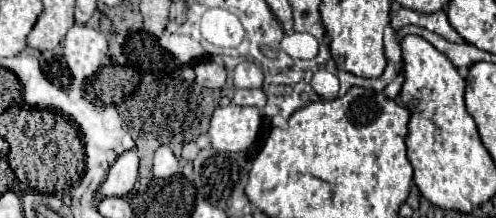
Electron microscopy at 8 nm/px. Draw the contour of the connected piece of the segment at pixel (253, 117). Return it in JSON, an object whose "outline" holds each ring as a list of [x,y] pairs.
{"outline":[[[219,106],[211,116],[209,138],[219,152],[249,150],[261,126],[261,112],[253,106]]]}

